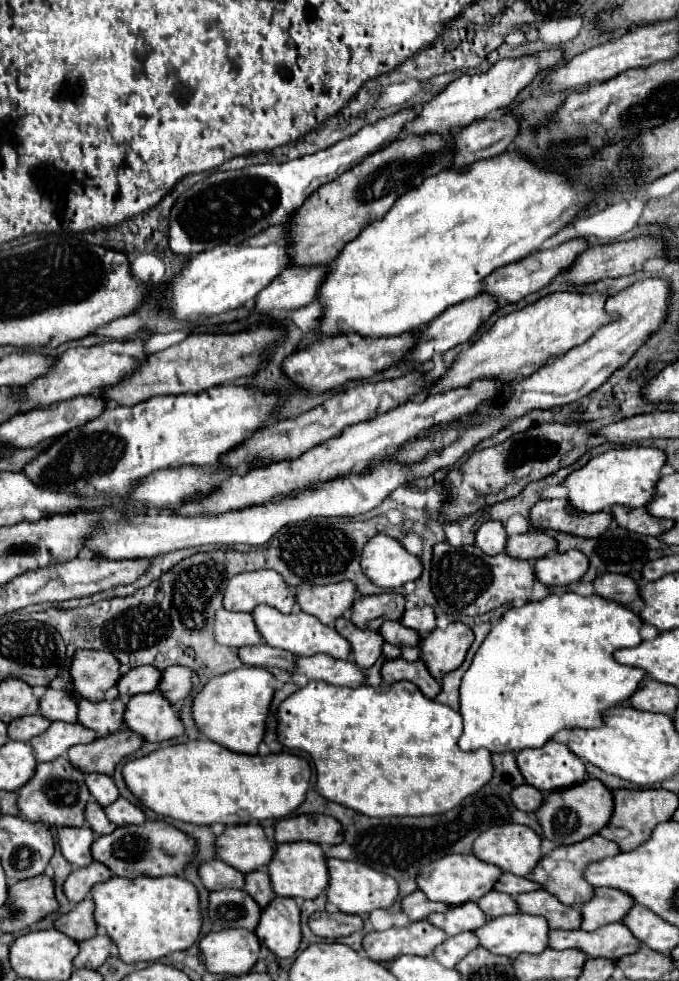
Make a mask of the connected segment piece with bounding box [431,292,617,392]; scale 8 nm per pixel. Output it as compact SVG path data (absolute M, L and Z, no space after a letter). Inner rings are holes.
M553 292L525 306L523 310L511 312L499 318L487 334L483 334L469 350L463 350L453 366L443 374L443 380L431 388L431 392L447 392L447 388L463 388L471 380L483 376L495 376L499 380L521 380L537 372L551 358L557 358L571 348L589 340L601 326L615 320L617 314L605 312L607 296L601 292Z

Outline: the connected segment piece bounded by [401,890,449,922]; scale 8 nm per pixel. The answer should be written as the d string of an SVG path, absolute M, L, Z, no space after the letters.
M419 890L407 894L407 896L401 900L401 910L409 916L411 922L415 922L415 920L425 920L425 916L429 916L431 912L447 912L447 908L449 908L449 906L445 906L445 904L427 900L427 896L423 896L423 892L419 892Z

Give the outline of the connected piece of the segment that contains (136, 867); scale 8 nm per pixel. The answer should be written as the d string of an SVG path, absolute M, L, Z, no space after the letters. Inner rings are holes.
M147 820L145 824L121 826L107 836L99 836L91 846L91 854L115 876L181 876L187 860L191 860L191 840L167 822Z

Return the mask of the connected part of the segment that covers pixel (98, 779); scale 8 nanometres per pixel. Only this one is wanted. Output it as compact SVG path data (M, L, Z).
M87 774L85 776L85 782L87 782L87 788L91 792L91 796L97 800L99 806L109 806L113 804L117 798L119 798L119 792L113 784L113 780L109 776L103 776L103 774Z

